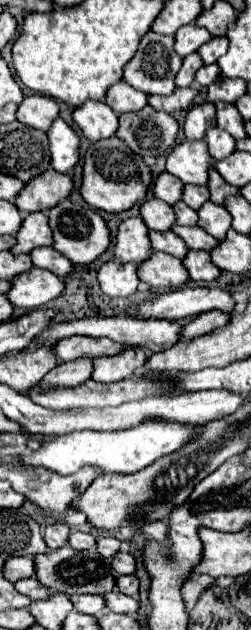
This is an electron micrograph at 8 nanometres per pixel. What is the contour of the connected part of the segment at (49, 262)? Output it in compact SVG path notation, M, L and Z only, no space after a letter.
M35 248L35 252L31 252L31 258L35 266L53 272L59 278L65 278L73 268L73 264L53 248Z

